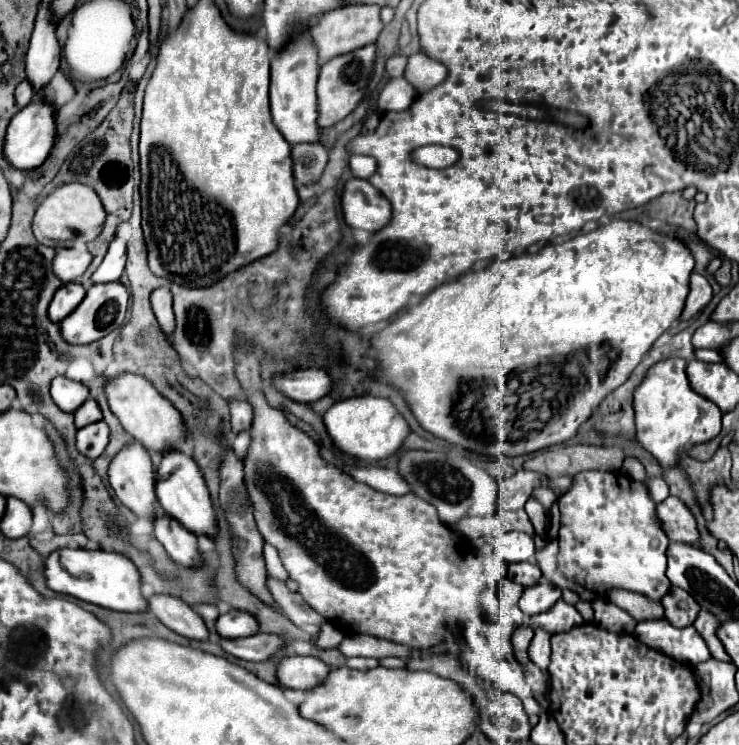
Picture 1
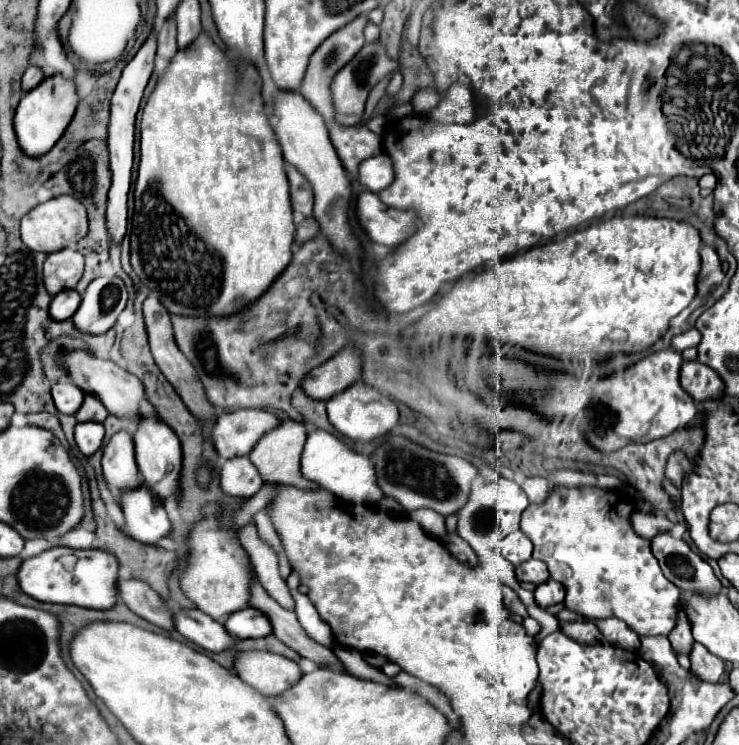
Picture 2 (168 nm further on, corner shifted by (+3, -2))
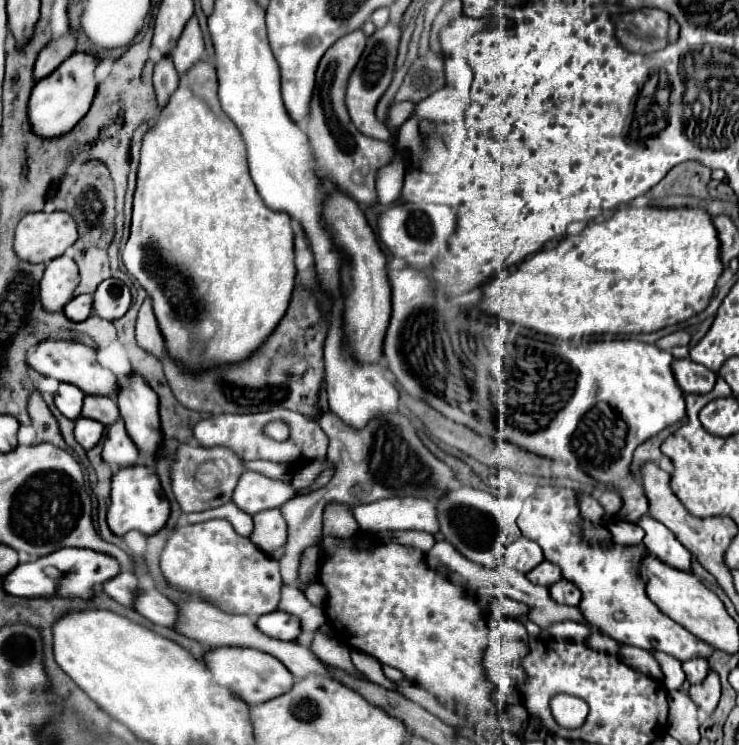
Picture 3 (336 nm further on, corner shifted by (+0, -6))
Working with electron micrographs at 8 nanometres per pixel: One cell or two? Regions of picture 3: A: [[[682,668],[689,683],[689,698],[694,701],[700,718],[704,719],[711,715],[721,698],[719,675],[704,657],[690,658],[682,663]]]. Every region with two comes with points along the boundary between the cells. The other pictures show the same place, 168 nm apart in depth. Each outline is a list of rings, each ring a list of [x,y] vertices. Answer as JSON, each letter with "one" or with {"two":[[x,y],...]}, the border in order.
{"A":{"two":[[709,667],[702,680],[689,685]]}}

